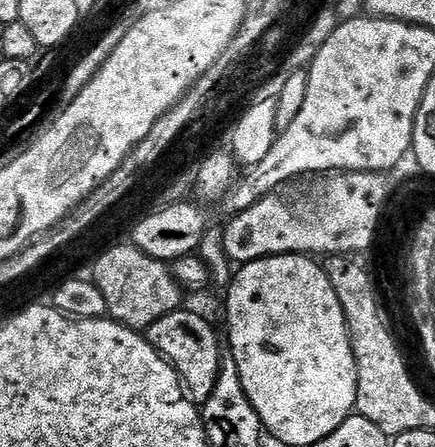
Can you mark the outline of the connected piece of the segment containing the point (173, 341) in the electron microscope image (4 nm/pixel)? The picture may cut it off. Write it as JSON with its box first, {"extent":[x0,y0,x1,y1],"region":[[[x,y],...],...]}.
{"extent":[146,308,222,404],"region":[[[187,308],[175,310],[148,327],[146,337],[148,343],[178,371],[181,383],[193,403],[202,404],[210,400],[210,392],[214,392],[214,384],[218,384],[222,338],[216,335],[215,328],[202,315]]]}

